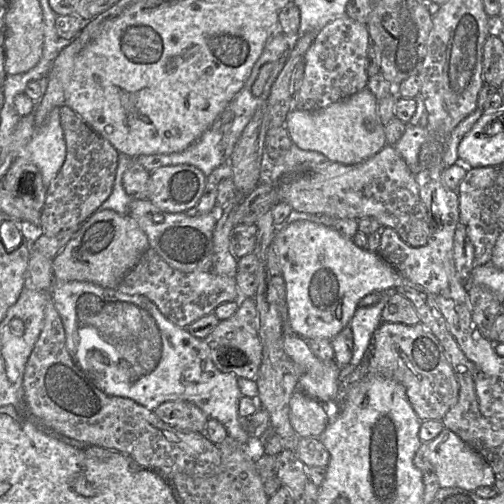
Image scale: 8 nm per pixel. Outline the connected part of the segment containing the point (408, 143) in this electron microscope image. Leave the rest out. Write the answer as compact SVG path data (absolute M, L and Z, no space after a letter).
M424 111L418 125L406 123L404 134L393 145L413 174L417 172L418 155L427 134L427 124L428 114L427 111Z

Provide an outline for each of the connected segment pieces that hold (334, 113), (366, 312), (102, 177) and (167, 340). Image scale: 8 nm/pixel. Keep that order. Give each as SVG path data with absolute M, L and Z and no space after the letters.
M365 88L349 97L316 110L290 110L285 127L294 144L319 152L328 160L345 165L359 164L387 145L385 126L378 114L378 100Z
M384 294L381 299L373 305L357 307L349 323L353 334L353 353L349 363L352 367L358 366L368 352L372 336L382 323L381 313L389 296L390 294Z
M61 106L59 113L66 142L66 158L57 176L47 188L45 204L41 211L40 229L42 234L47 236L55 236L82 225L98 211L112 193L120 154L69 106Z
M54 281L50 290L64 326L70 355L98 389L107 395L130 398L152 411L166 401L192 402L208 418L223 424L228 436L242 444L248 441L249 435L240 425L238 406L242 396L257 398L256 381L220 371L214 365L203 339L191 335L185 327L172 323L143 295L128 295L116 288L105 288L84 281Z

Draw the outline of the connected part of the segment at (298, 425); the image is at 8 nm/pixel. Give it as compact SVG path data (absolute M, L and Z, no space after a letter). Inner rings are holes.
M297 388L290 399L290 422L300 437L319 438L330 422L325 404Z

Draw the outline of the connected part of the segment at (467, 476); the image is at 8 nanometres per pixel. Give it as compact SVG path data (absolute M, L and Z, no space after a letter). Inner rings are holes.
M447 428L427 443L430 460L441 488L458 487L475 491L479 487L494 486L495 475L484 458Z

